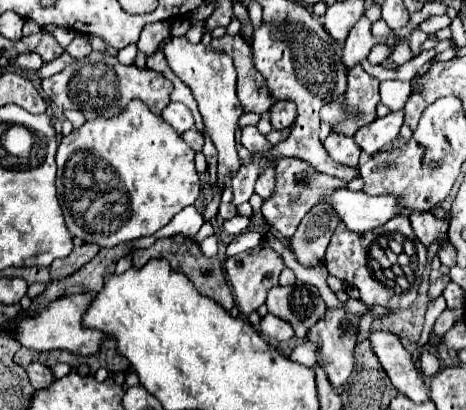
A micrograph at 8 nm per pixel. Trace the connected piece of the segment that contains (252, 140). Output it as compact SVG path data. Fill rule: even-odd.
M245 126L245 128L241 130L241 144L243 144L251 154L267 152L267 148L271 148L269 140L257 130L257 126Z

